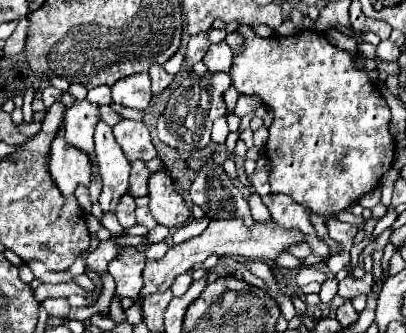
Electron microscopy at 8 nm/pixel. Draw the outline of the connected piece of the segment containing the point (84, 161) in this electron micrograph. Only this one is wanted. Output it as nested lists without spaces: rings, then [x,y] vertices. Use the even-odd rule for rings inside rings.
[[[62,126],[50,146],[50,174],[64,196],[72,196],[80,184],[90,186],[90,158],[64,142]]]

